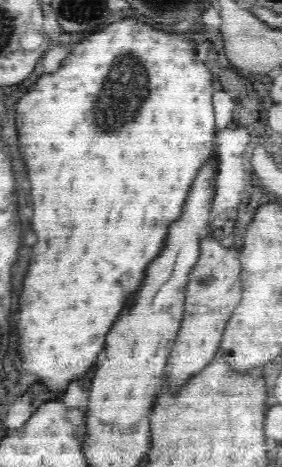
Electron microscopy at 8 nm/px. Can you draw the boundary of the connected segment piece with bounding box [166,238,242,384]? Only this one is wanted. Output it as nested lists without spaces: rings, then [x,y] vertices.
[[[204,238],[200,245],[201,255],[186,285],[184,312],[175,337],[176,344],[166,366],[166,372],[174,376],[174,384],[180,384],[178,380],[186,380],[186,376],[194,376],[206,368],[206,364],[210,364],[210,356],[218,352],[218,344],[223,338],[228,320],[242,298],[242,266],[238,262],[238,252],[232,247],[227,249],[220,246],[220,242],[214,238]]]

